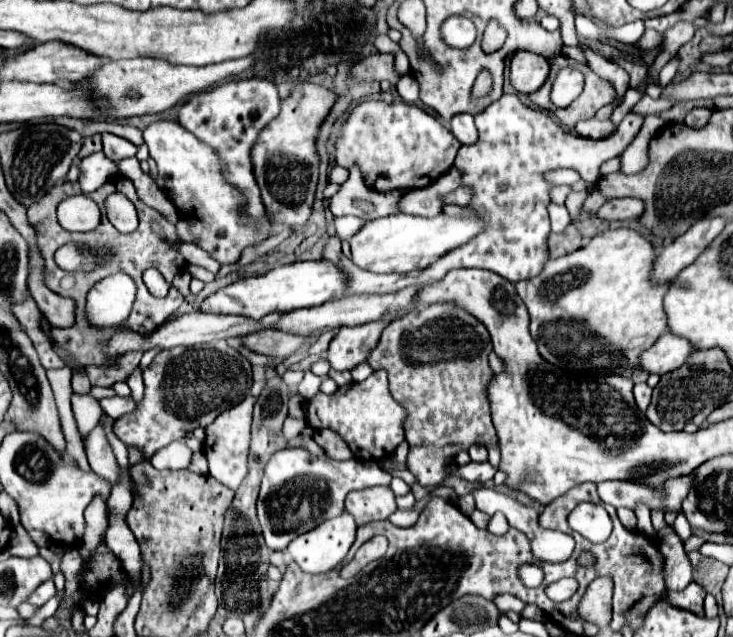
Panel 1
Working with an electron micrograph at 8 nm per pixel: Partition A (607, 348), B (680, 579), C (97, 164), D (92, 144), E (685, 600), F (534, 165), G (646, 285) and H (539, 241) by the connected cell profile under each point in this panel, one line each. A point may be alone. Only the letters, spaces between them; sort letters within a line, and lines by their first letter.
A G
B
C
D
E
F H

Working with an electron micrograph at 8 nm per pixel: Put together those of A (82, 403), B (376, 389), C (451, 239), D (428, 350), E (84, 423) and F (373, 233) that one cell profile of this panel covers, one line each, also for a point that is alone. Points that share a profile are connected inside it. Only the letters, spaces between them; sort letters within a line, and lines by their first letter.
A E
B
C F
D

